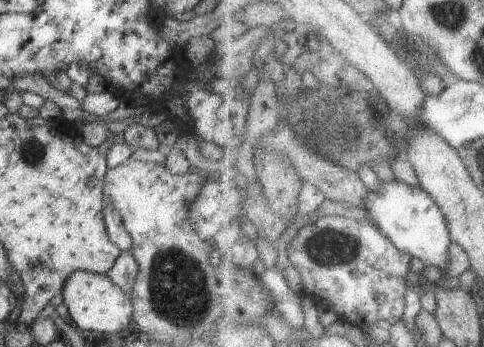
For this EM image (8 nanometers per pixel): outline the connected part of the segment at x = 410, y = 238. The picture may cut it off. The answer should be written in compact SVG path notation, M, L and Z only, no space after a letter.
M397 179L389 182L381 180L376 190L372 191L370 188L368 190L370 190L370 194L368 194L366 202L362 204L362 208L368 210L370 218L374 219L388 236L391 236L392 242L398 248L419 258L426 266L436 266L436 268L442 268L442 270L446 270L450 266L453 242L451 228L444 209L440 208L432 193L422 186L412 186L408 182L402 182L402 180Z

